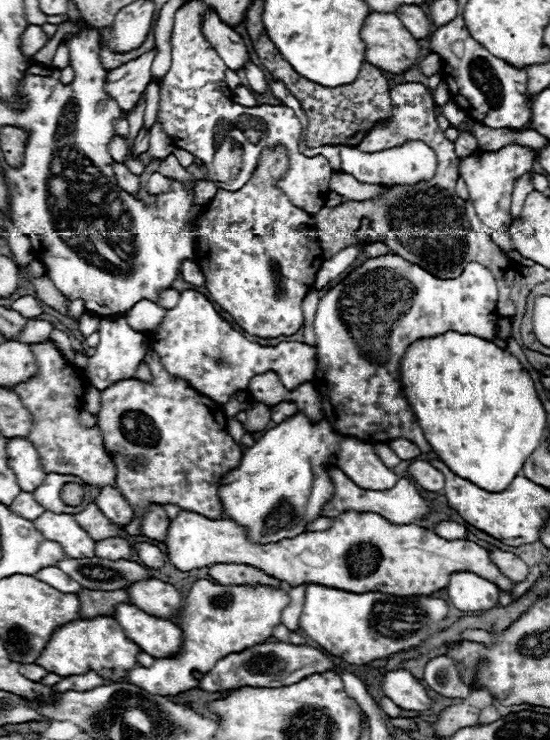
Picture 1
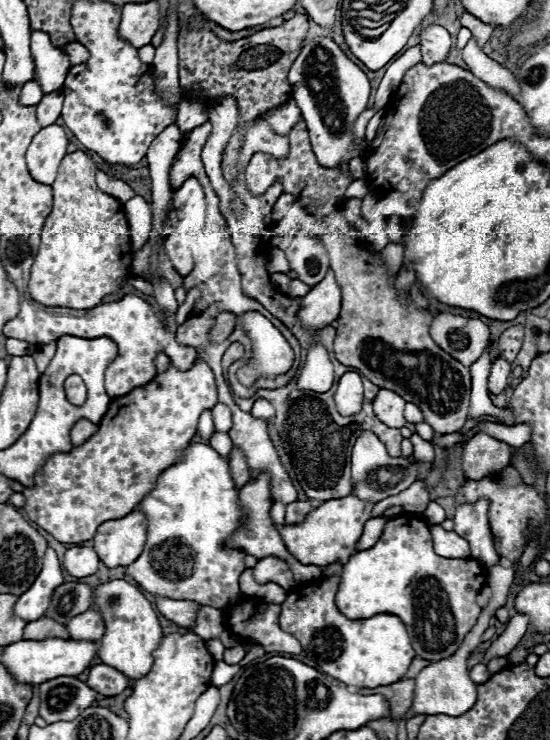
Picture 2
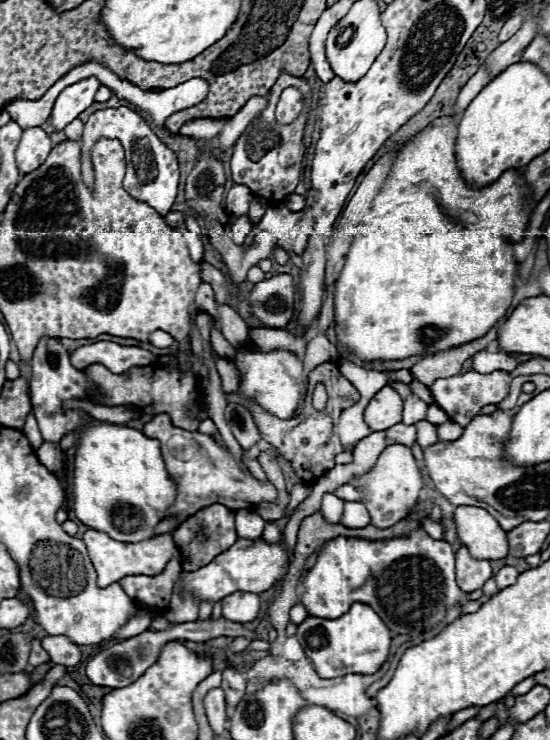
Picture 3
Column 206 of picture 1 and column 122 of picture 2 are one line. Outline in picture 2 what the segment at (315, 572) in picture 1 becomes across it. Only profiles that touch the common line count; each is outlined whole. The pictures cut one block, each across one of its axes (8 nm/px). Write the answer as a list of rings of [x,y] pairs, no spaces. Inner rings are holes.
[[[130,512],[120,520],[102,522],[94,536],[94,550],[108,568],[134,562],[146,542],[146,518],[142,512]]]

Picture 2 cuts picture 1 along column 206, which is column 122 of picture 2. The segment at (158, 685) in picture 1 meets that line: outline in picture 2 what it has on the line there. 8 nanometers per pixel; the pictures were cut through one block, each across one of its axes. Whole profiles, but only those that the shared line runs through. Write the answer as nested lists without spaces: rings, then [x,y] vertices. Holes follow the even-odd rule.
[[[110,580],[94,588],[92,608],[100,612],[106,626],[104,636],[98,640],[98,656],[102,658],[102,662],[114,666],[116,670],[122,670],[130,678],[130,682],[146,676],[152,666],[152,652],[158,648],[158,642],[162,638],[162,628],[156,612],[152,610],[152,604],[136,586],[124,580]]]

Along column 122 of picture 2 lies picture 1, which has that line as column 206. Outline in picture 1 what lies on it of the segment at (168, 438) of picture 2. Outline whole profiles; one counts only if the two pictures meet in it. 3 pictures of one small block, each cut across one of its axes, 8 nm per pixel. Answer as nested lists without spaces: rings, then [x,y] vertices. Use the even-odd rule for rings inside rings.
[[[148,350],[144,361],[150,368],[152,382],[142,382],[138,378],[116,382],[114,386],[102,392],[102,410],[100,414],[96,414],[96,422],[104,436],[104,446],[118,468],[118,488],[134,510],[134,520],[126,526],[126,534],[140,534],[140,514],[146,510],[150,502],[170,502],[180,506],[182,510],[198,512],[206,518],[220,520],[224,518],[224,512],[218,498],[218,482],[242,460],[242,448],[238,442],[234,442],[234,438],[228,432],[224,408],[222,404],[194,390],[184,378],[168,374],[162,368],[160,358],[154,354],[154,350]]]

